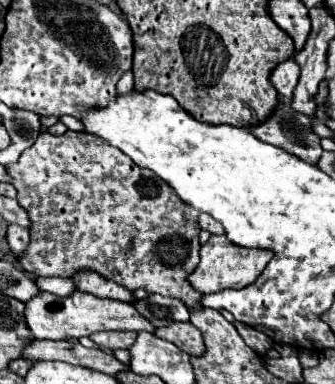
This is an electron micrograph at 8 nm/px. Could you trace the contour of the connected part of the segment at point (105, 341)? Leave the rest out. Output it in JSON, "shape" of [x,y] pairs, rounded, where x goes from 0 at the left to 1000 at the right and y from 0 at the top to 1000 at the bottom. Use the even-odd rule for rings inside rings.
{"shape":[[[301,862],[301,867],[266,872],[266,883],[284,888],[307,909],[343,914],[343,909],[397,904],[397,888],[409,883],[409,867],[397,867],[397,862],[325,862],[325,867],[313,867],[313,862]]]}

